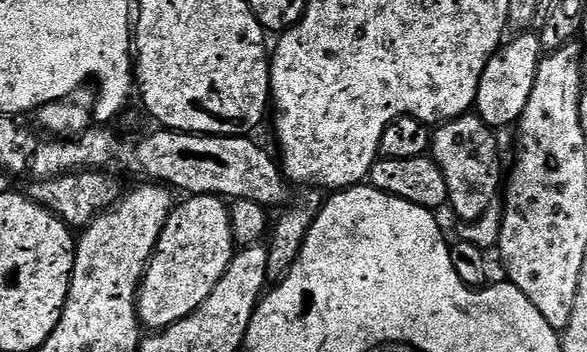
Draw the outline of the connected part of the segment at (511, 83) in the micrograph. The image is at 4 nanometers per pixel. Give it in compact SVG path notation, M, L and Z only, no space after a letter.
M520 33L512 38L516 39L510 40L511 38L509 38L501 46L500 50L490 57L490 61L482 73L482 81L478 85L478 93L476 94L475 110L478 112L480 118L486 121L486 125L493 129L508 127L511 123L512 126L519 124L522 113L526 109L526 103L530 101L530 93L534 93L536 75L540 72L542 52L540 50L539 34Z

